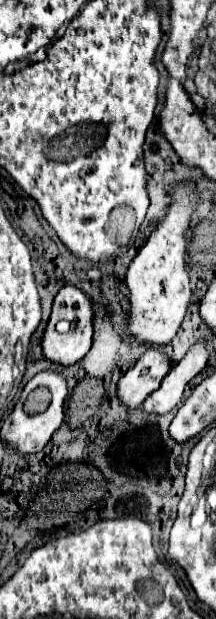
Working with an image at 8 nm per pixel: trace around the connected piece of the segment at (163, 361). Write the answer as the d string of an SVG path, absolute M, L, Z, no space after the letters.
M148 347L146 353L138 359L138 363L126 371L126 375L118 381L118 397L128 407L140 407L148 395L152 395L162 379L168 375L172 361L162 351Z

